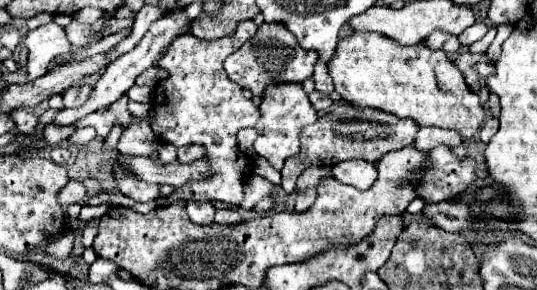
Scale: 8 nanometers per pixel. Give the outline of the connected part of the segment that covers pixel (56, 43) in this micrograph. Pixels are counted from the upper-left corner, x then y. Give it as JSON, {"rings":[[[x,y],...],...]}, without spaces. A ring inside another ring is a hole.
{"rings":[[[54,21],[30,31],[24,39],[24,45],[28,47],[28,81],[30,83],[42,77],[48,71],[48,65],[56,57],[66,57],[72,49],[64,29]]]}

